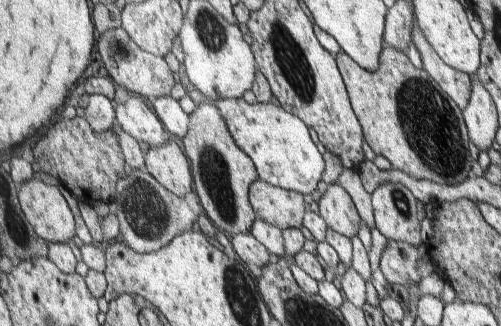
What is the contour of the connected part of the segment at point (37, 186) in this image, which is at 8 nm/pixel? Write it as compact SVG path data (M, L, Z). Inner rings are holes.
M35 178L17 188L26 219L40 237L49 243L66 243L75 238L75 216L59 188Z

